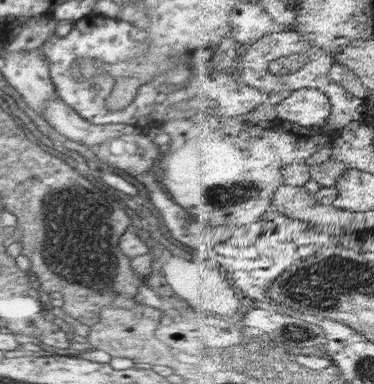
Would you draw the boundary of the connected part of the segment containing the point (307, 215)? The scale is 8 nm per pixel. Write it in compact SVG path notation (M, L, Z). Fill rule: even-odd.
M285 183L274 194L273 205L291 218L315 220L319 224L339 224L341 220L347 220L348 212L345 209L337 208L335 204L321 204L307 185L295 186Z

